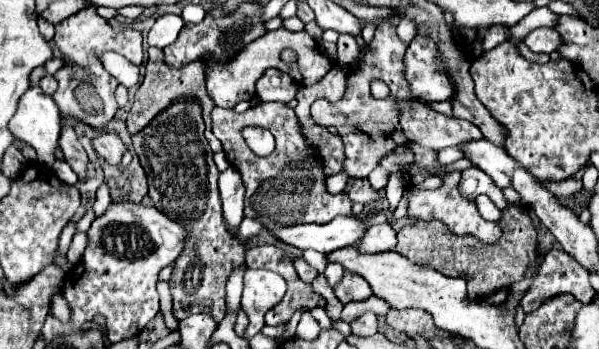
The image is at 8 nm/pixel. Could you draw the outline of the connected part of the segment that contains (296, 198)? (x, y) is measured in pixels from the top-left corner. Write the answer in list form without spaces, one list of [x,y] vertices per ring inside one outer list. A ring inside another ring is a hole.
[[[259,103],[255,107],[249,107],[245,113],[235,113],[233,109],[221,109],[215,107],[213,109],[213,133],[215,137],[223,143],[223,151],[227,155],[227,161],[237,167],[237,171],[243,177],[245,183],[245,217],[259,221],[265,229],[281,229],[281,227],[289,227],[289,225],[299,225],[299,223],[329,223],[331,219],[335,219],[337,215],[349,215],[351,213],[351,199],[343,193],[329,193],[327,185],[325,185],[325,165],[321,163],[321,159],[317,159],[317,155],[313,155],[313,147],[307,147],[307,139],[301,133],[301,123],[297,121],[295,109],[285,105],[285,103]],[[245,127],[265,127],[273,133],[277,147],[273,151],[273,155],[269,157],[259,157],[255,155],[241,131]]]

